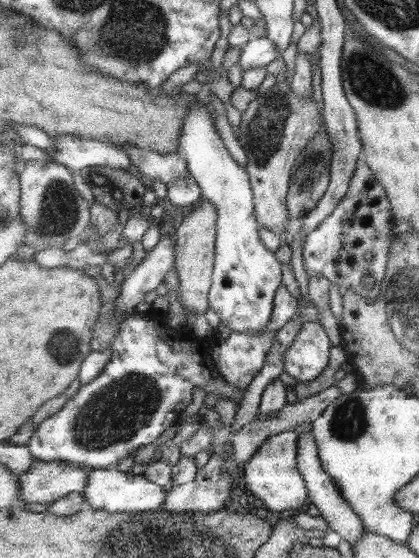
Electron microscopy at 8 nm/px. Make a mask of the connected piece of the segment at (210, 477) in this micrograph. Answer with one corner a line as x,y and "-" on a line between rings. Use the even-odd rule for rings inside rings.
221,452
210,455
207,466
198,467
192,482
183,485
171,485
167,487
161,508
167,512
199,512
211,513
220,510
224,500
231,492
231,478
222,469
224,454

